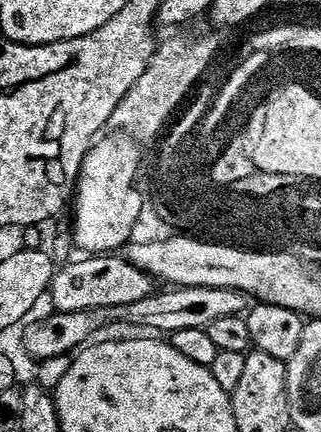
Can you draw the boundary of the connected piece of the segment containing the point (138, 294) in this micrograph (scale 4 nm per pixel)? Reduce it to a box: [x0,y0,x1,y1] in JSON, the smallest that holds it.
[51,255,154,313]

